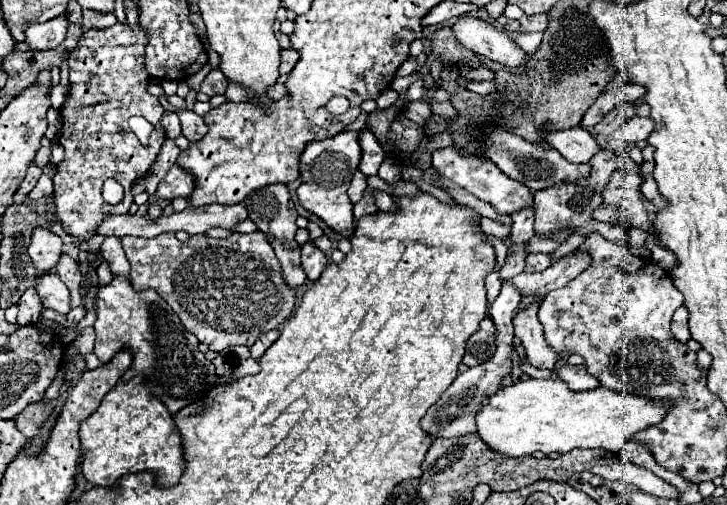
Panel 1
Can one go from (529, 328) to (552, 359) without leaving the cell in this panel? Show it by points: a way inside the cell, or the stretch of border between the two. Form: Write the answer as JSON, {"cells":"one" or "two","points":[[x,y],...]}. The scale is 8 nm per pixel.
{"cells":"one","points":[[529,340]]}

